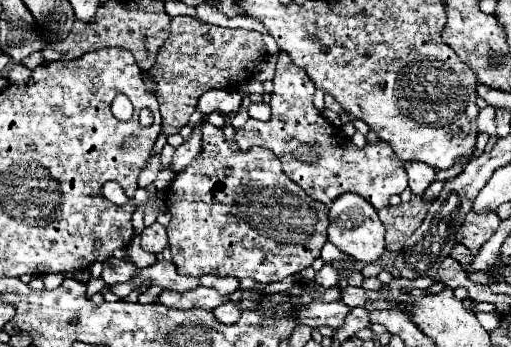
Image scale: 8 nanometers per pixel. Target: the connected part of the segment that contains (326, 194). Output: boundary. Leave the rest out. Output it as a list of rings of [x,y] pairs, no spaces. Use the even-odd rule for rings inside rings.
[[[285,51],[279,53],[273,83],[273,115],[269,121],[247,121],[243,129],[235,133],[235,141],[241,151],[249,151],[255,145],[271,149],[281,159],[283,171],[297,185],[301,185],[309,197],[325,205],[333,203],[343,193],[357,193],[375,209],[383,209],[389,205],[391,195],[399,195],[403,189],[407,189],[405,165],[399,161],[399,157],[395,157],[387,143],[379,141],[375,145],[357,149],[339,127],[333,127],[313,107],[311,97],[315,93],[315,85],[307,77],[305,69],[297,67]]]

